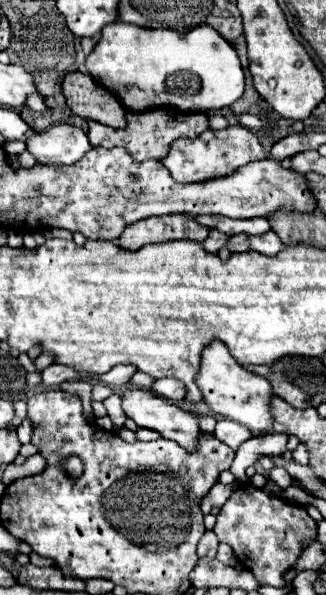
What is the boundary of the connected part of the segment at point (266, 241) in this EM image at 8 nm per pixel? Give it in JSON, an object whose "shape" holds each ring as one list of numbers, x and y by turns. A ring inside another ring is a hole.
{"shape":[[268,231,264,235,250,235,250,251,258,251,264,255,276,255,285,246,274,231]]}

